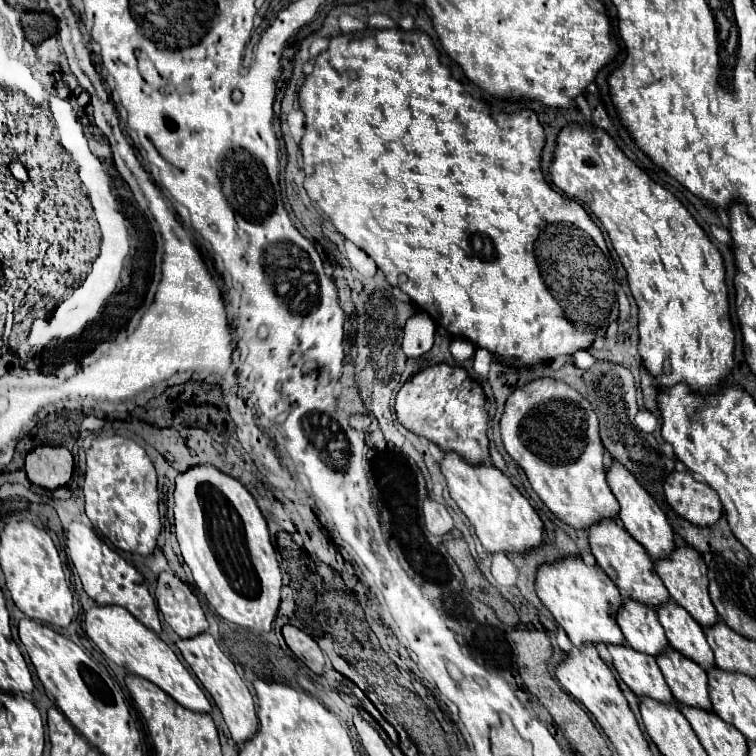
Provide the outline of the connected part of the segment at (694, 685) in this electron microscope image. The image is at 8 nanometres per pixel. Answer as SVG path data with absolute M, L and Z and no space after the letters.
M672 647L658 655L656 661L678 705L712 711L708 695L708 675L700 665L686 659Z

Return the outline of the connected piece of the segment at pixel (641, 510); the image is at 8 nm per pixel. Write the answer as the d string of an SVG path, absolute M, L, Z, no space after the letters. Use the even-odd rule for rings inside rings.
M612 463L612 467L606 473L608 477L608 485L614 493L614 497L620 503L620 521L624 525L624 529L650 553L650 557L654 561L658 559L666 559L670 557L670 553L676 549L674 543L674 531L664 515L664 511L656 505L656 501L646 493L646 489L634 479L634 475L630 471L626 471L626 467L622 467L622 463Z

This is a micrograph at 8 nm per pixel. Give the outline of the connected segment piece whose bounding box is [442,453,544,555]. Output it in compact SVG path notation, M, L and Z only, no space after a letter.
M446 453L442 461L450 497L472 523L480 543L490 553L528 553L542 545L544 523L528 499L494 465L468 465L456 453Z

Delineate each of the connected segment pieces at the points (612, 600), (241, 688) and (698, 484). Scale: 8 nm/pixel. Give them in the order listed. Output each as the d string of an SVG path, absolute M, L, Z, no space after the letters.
M566 557L554 565L540 567L536 577L536 593L556 623L566 631L574 647L584 647L586 643L624 643L624 635L616 623L616 613L624 601L612 579L600 569L588 567L578 557Z
M202 633L202 635L192 637L192 639L176 641L176 647L180 649L180 653L186 659L186 663L190 665L190 669L196 673L196 677L200 679L204 689L212 695L214 703L218 705L218 709L220 709L220 713L228 725L232 739L238 745L252 739L254 733L258 731L258 717L256 717L256 709L254 709L254 699L252 699L246 683L238 675L234 663L222 653L222 649L214 641L214 637L210 633Z
M674 471L666 477L664 495L670 507L698 527L714 525L722 515L720 497L688 471Z

